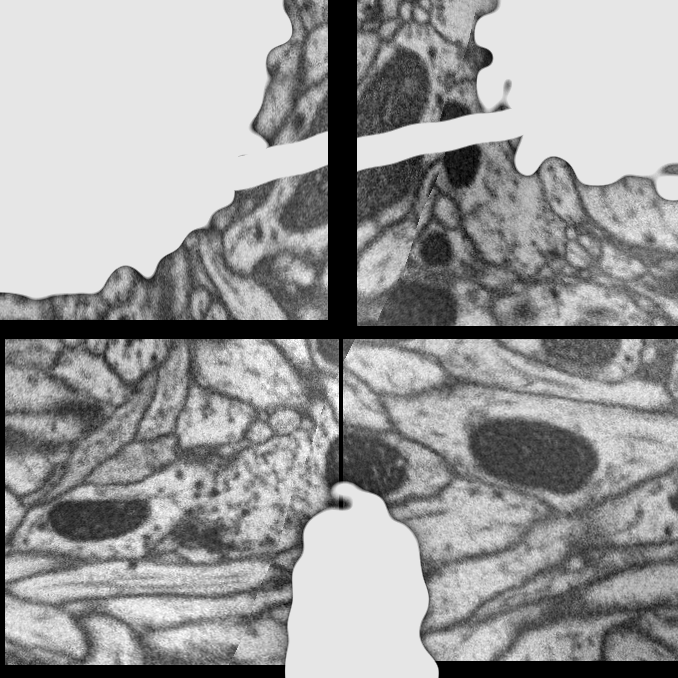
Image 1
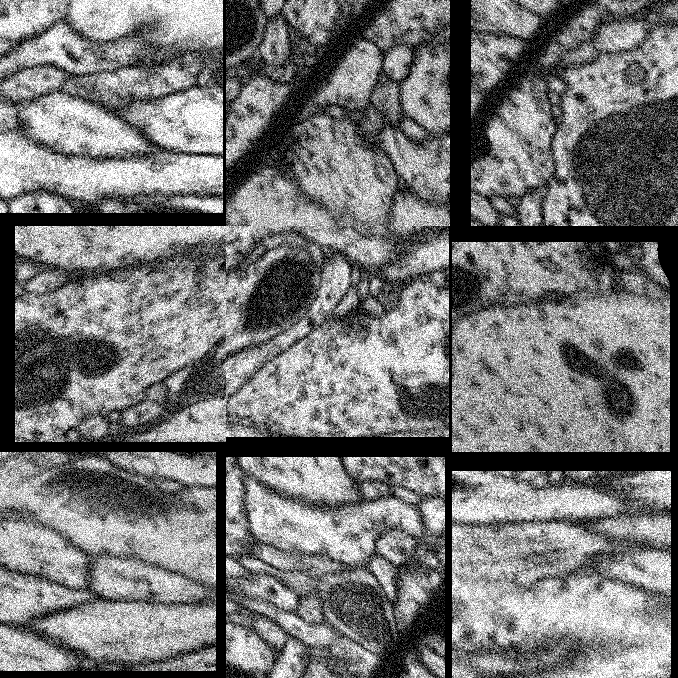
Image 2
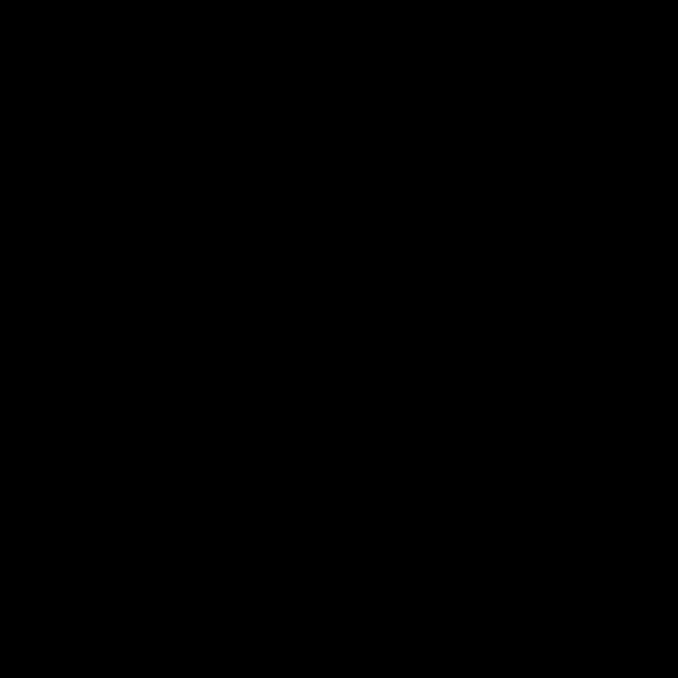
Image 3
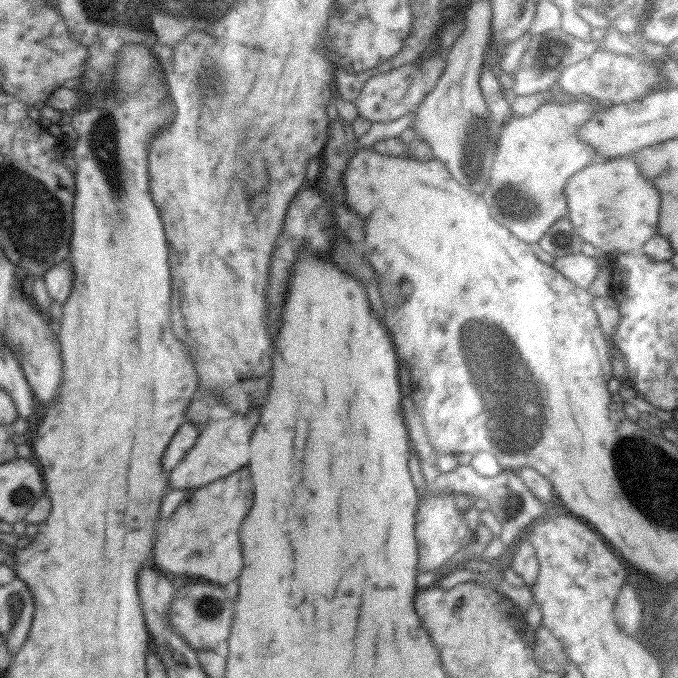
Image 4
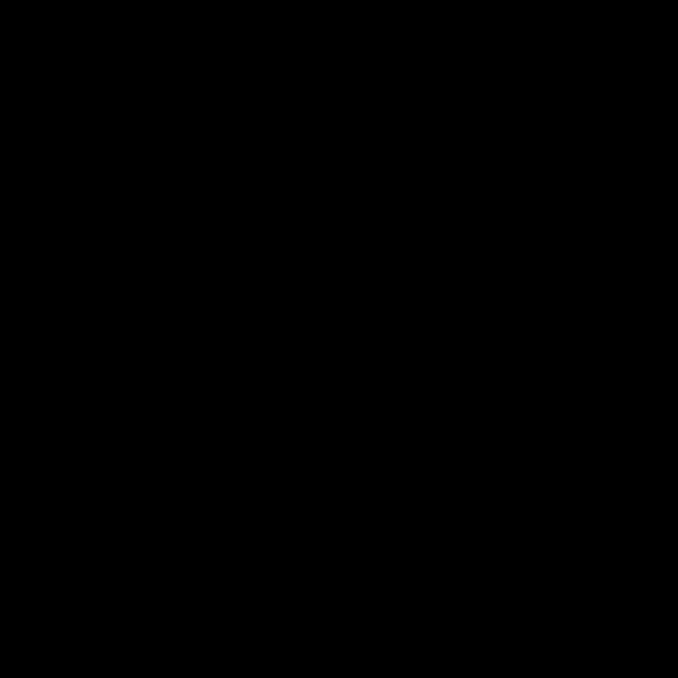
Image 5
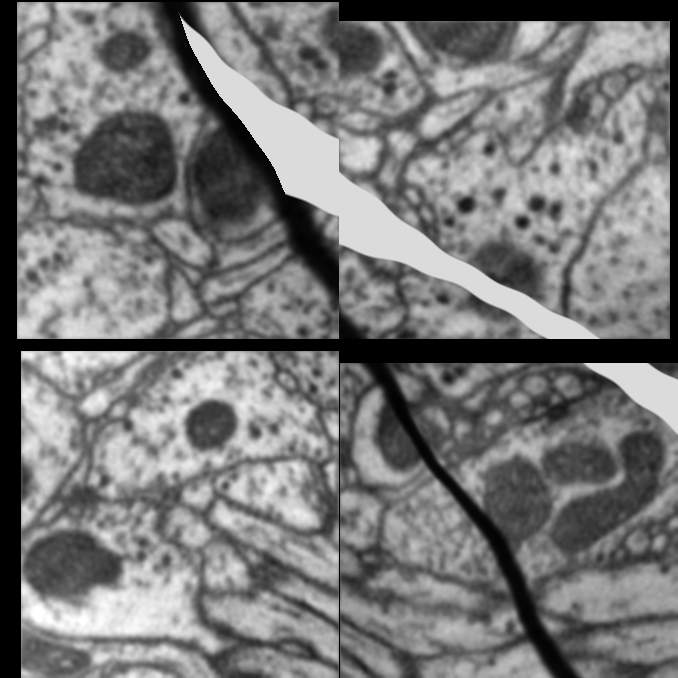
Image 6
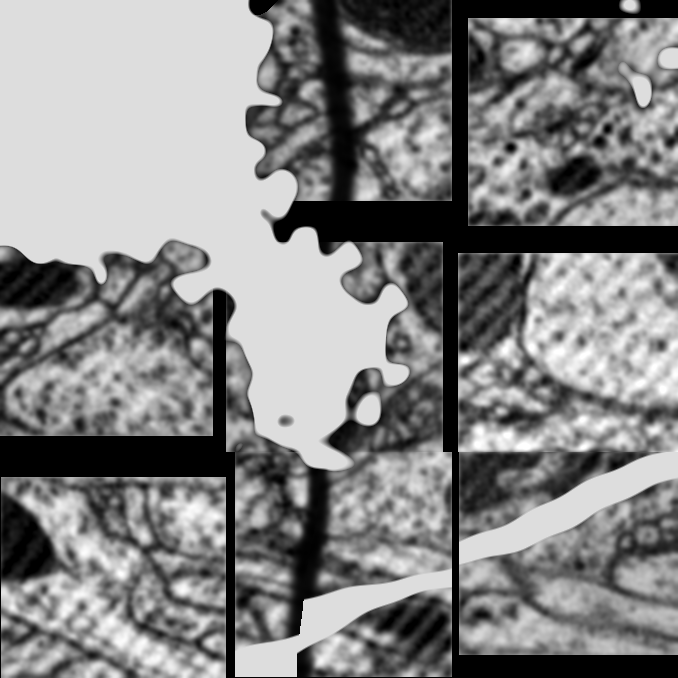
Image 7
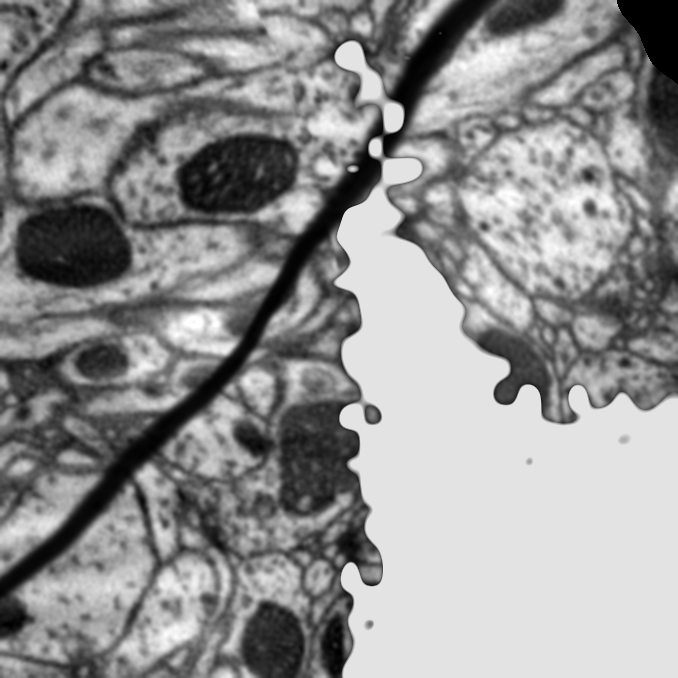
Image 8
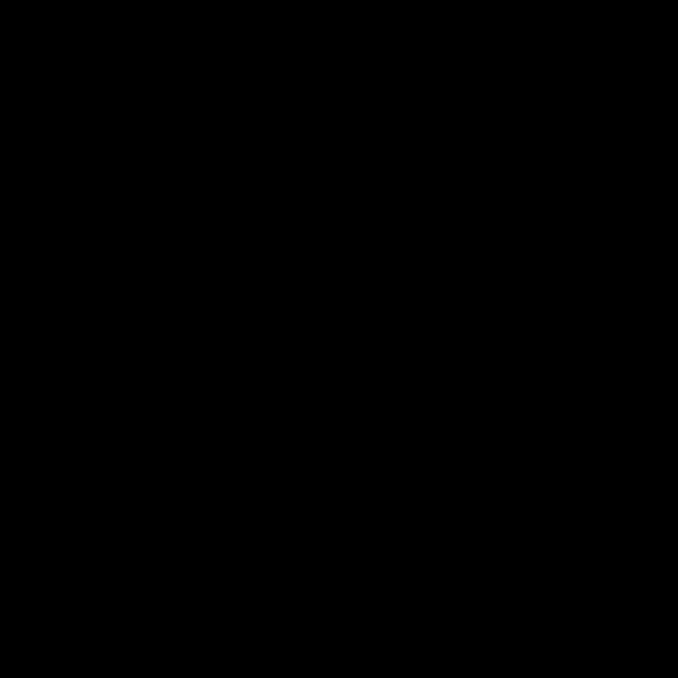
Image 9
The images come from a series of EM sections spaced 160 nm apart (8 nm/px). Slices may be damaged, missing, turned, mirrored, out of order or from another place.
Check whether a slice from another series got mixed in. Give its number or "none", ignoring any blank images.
4

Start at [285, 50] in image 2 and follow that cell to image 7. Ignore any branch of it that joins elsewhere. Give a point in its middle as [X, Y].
[113, 282]

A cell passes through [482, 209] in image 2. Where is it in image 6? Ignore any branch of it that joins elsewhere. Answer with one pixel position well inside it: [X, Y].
[411, 391]

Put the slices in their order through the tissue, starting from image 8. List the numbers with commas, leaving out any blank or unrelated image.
8, 1, 6, 7, 2

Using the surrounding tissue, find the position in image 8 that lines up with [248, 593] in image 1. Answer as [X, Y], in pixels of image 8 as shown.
[327, 18]

